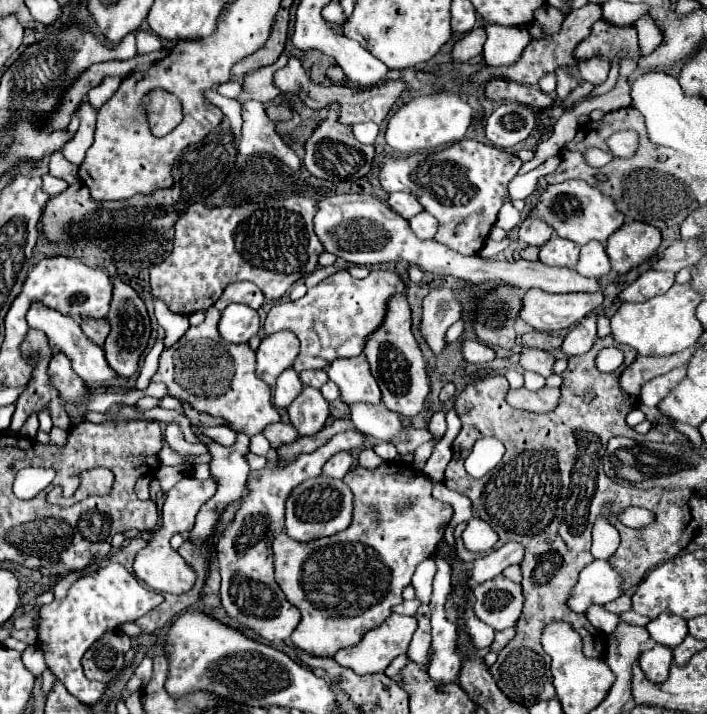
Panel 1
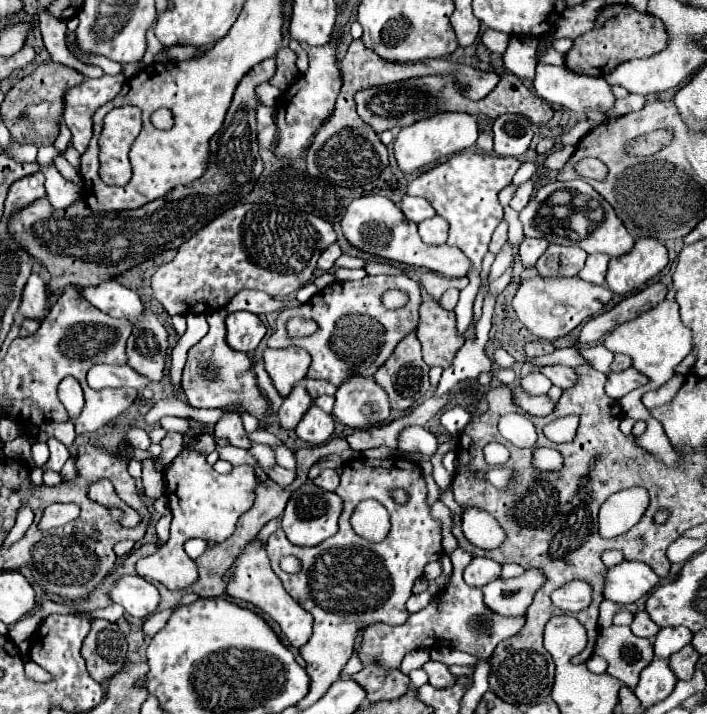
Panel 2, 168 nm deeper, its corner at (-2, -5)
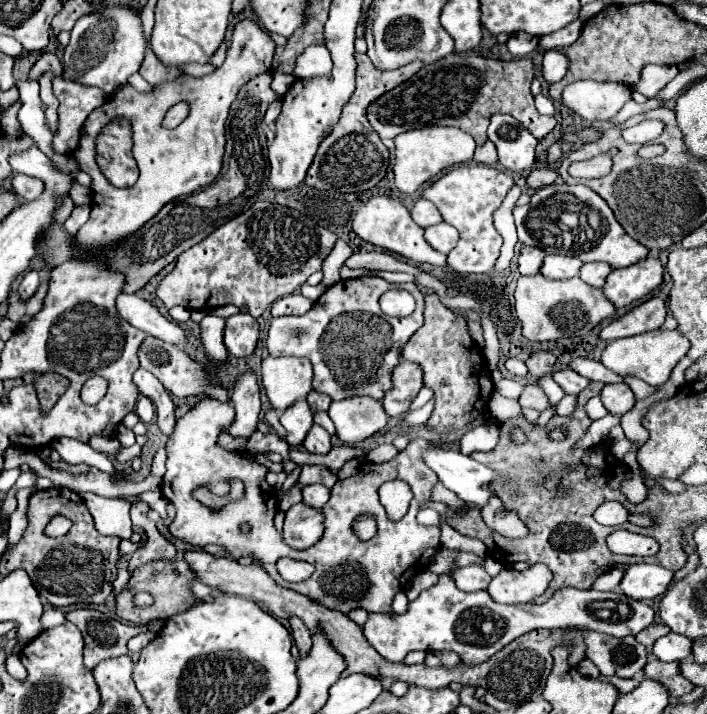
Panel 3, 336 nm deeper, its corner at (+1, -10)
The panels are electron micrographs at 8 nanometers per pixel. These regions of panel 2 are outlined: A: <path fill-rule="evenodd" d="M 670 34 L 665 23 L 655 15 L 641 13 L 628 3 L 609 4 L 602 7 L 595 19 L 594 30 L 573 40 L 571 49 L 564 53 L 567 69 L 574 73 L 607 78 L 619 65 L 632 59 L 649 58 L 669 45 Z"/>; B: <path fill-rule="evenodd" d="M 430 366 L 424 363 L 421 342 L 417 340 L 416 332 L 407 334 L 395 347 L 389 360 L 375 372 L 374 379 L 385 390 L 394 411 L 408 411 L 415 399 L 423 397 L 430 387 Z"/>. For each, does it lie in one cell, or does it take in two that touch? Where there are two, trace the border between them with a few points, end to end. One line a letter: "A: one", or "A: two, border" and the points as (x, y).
A: one
B: one

